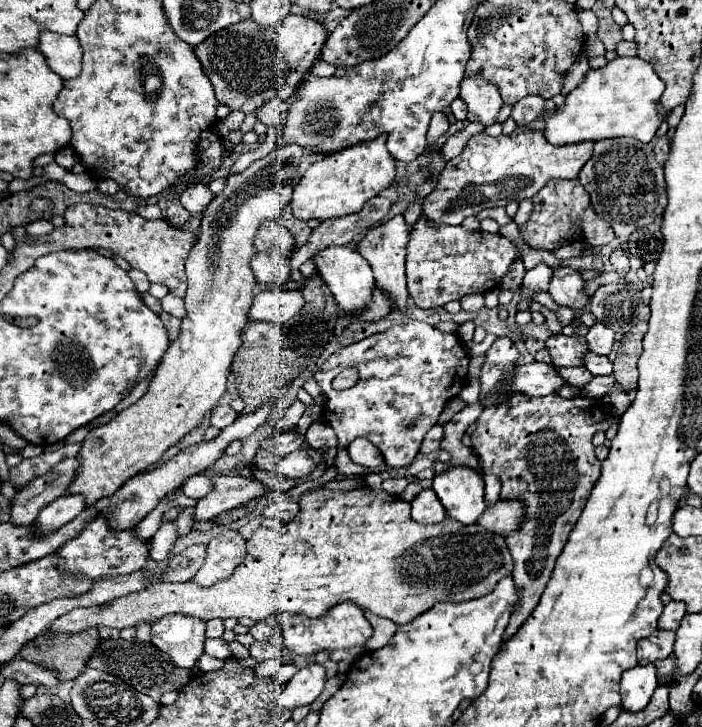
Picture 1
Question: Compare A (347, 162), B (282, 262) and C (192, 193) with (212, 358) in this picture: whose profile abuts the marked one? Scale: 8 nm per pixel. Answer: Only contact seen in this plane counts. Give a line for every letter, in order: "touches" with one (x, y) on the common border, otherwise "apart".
A: touches (303, 175)
B: touches (252, 271)
C: touches (208, 204)

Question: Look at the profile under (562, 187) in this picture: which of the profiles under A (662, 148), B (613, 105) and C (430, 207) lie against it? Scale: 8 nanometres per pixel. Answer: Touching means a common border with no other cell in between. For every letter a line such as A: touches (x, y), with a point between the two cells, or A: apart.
A: touches (593, 208)
B: apart
C: touches (550, 180)

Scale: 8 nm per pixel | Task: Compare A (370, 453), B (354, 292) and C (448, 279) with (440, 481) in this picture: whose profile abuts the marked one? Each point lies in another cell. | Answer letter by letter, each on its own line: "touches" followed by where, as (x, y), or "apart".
A: apart
B: apart
C: apart

